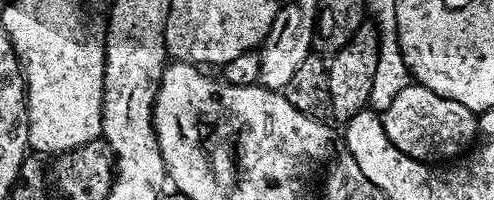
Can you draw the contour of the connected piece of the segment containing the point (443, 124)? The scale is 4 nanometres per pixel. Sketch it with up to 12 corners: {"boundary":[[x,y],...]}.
{"boundary":[[420,85],[383,112],[399,153],[449,159],[477,138],[467,105]]}

